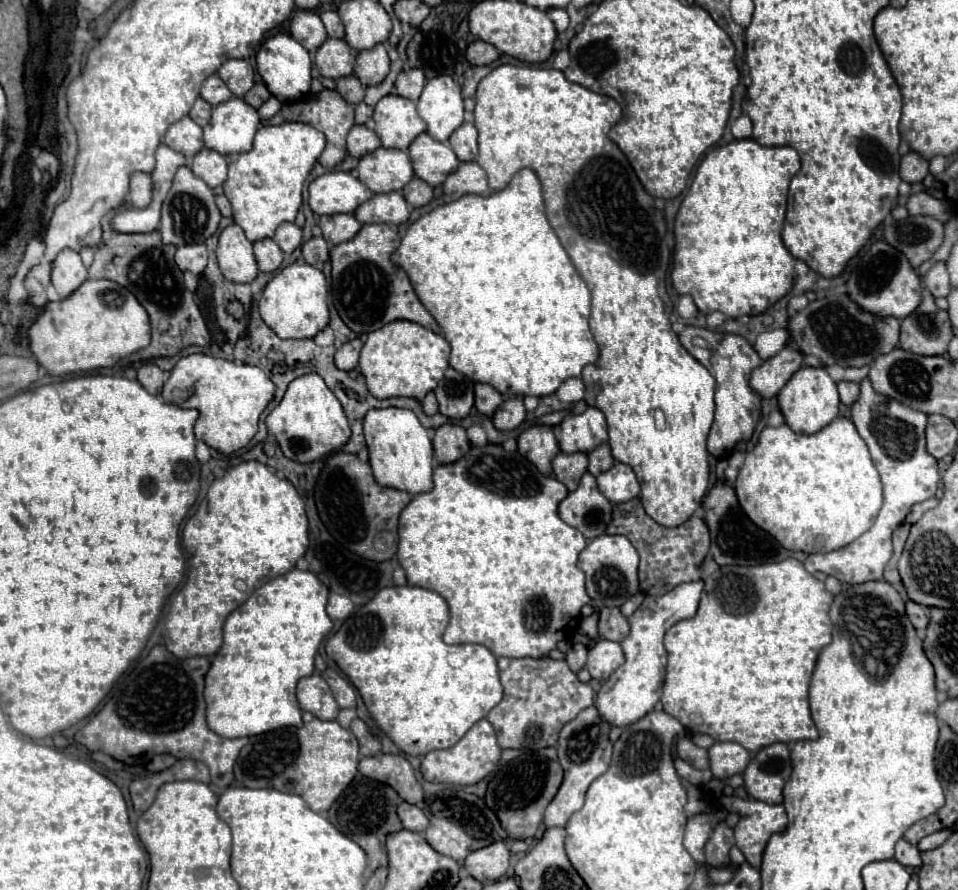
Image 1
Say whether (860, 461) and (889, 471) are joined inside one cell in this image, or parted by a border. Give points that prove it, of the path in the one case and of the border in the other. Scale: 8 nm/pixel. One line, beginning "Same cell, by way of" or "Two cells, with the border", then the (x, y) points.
Two cells, with the border (873, 523), (879, 515), (883, 503), (882, 482), (865, 441), (859, 436), (853, 421), (848, 416)

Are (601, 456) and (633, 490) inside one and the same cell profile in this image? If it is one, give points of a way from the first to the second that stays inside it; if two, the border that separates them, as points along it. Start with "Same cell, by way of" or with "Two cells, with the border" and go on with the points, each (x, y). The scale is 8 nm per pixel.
Two cells, with the border (596, 477), (599, 476), (599, 474), (602, 474), (603, 472), (610, 470), (616, 464), (616, 462)

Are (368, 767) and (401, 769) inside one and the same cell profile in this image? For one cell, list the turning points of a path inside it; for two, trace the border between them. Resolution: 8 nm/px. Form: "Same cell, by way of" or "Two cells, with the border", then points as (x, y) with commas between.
Same cell, by way of (384, 768)

